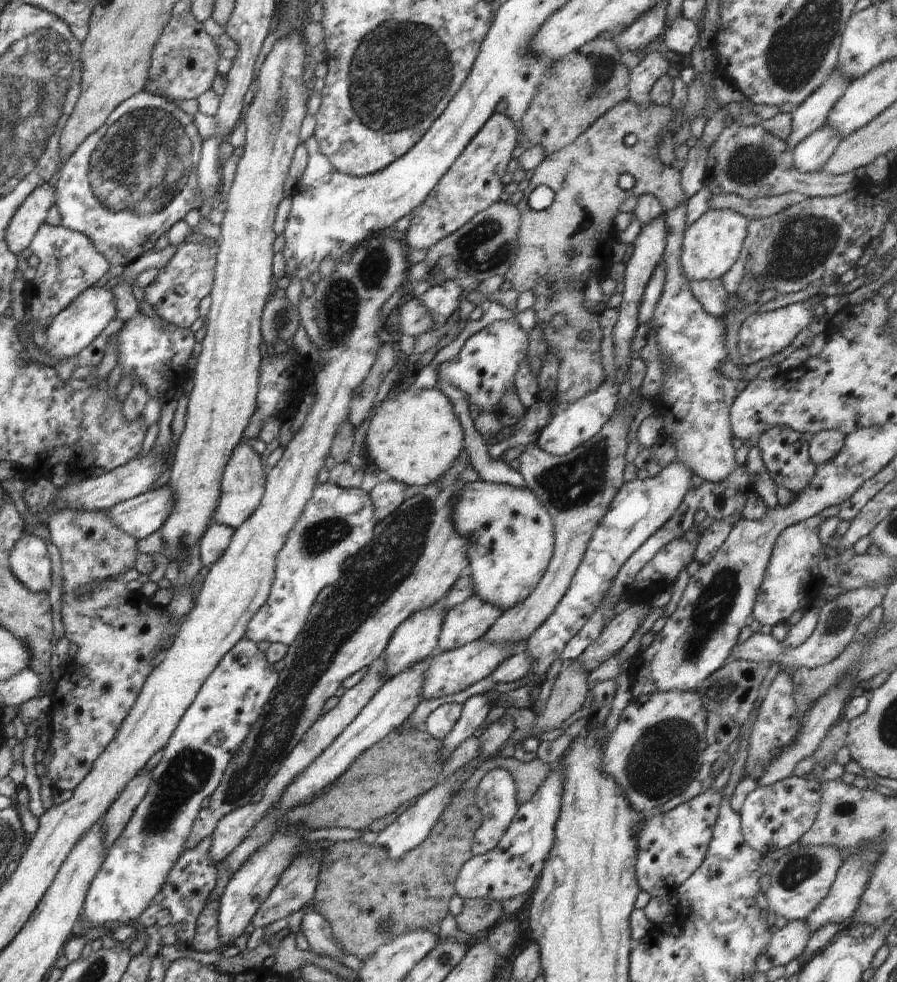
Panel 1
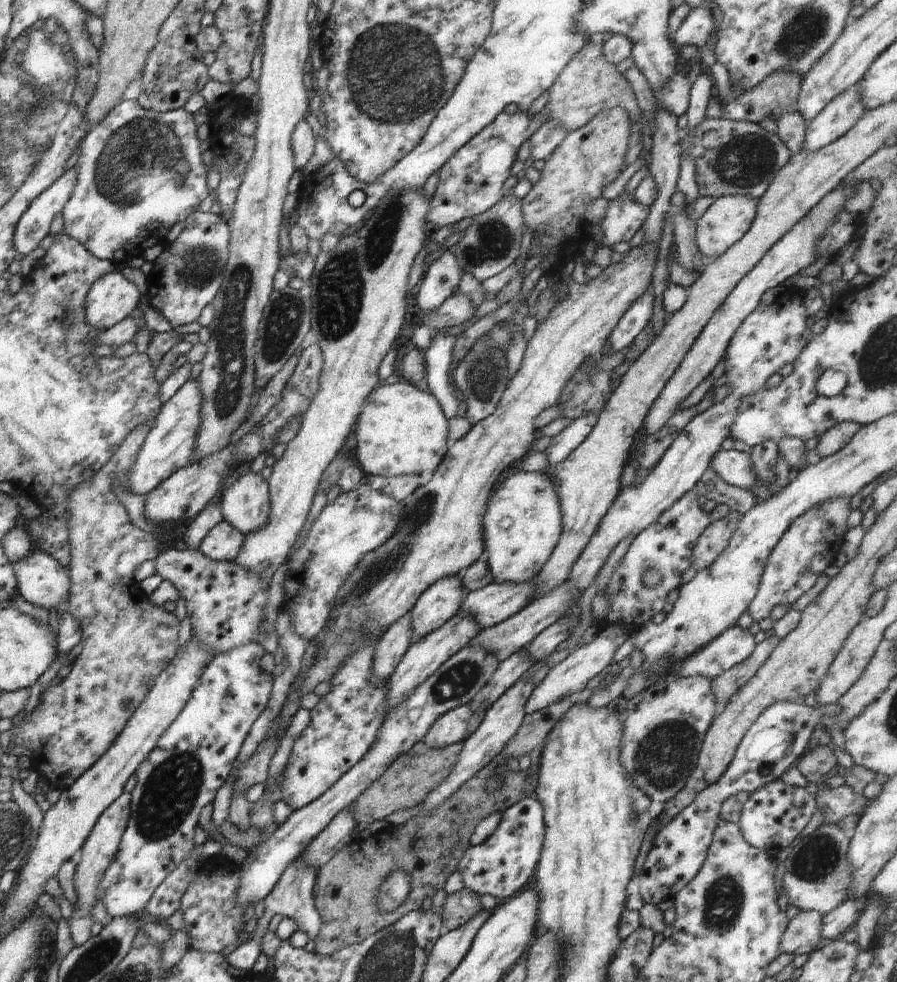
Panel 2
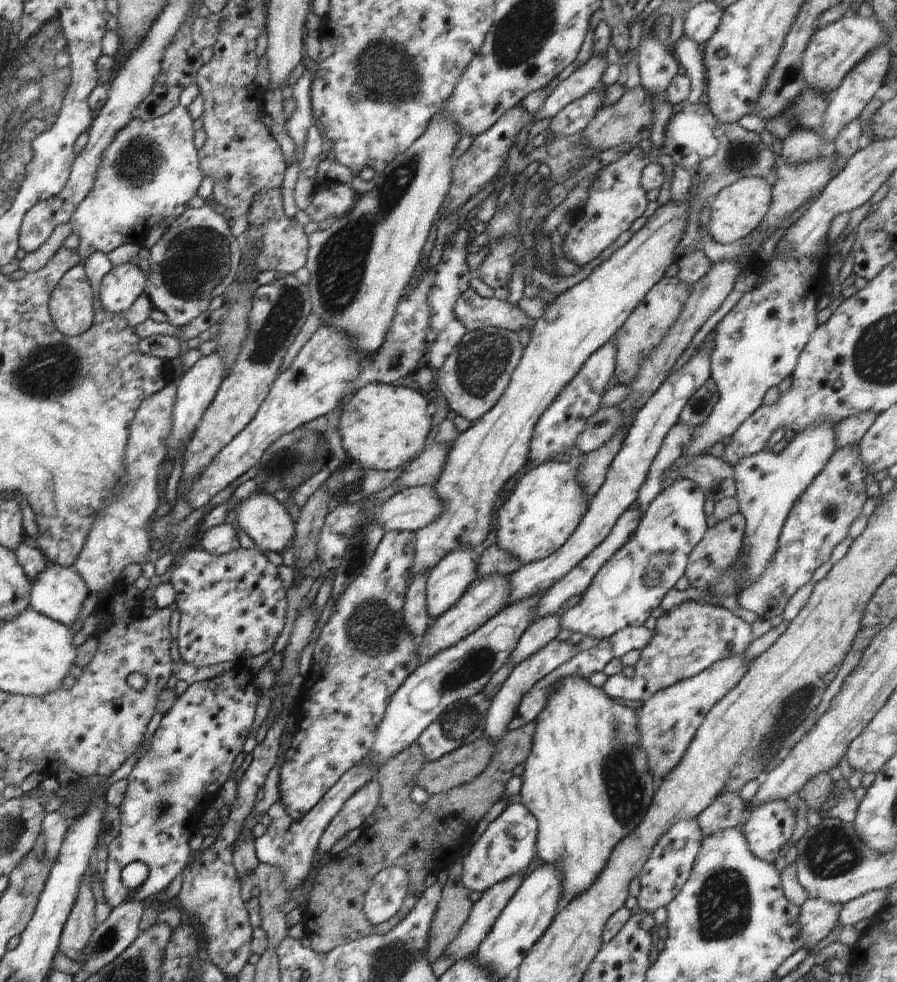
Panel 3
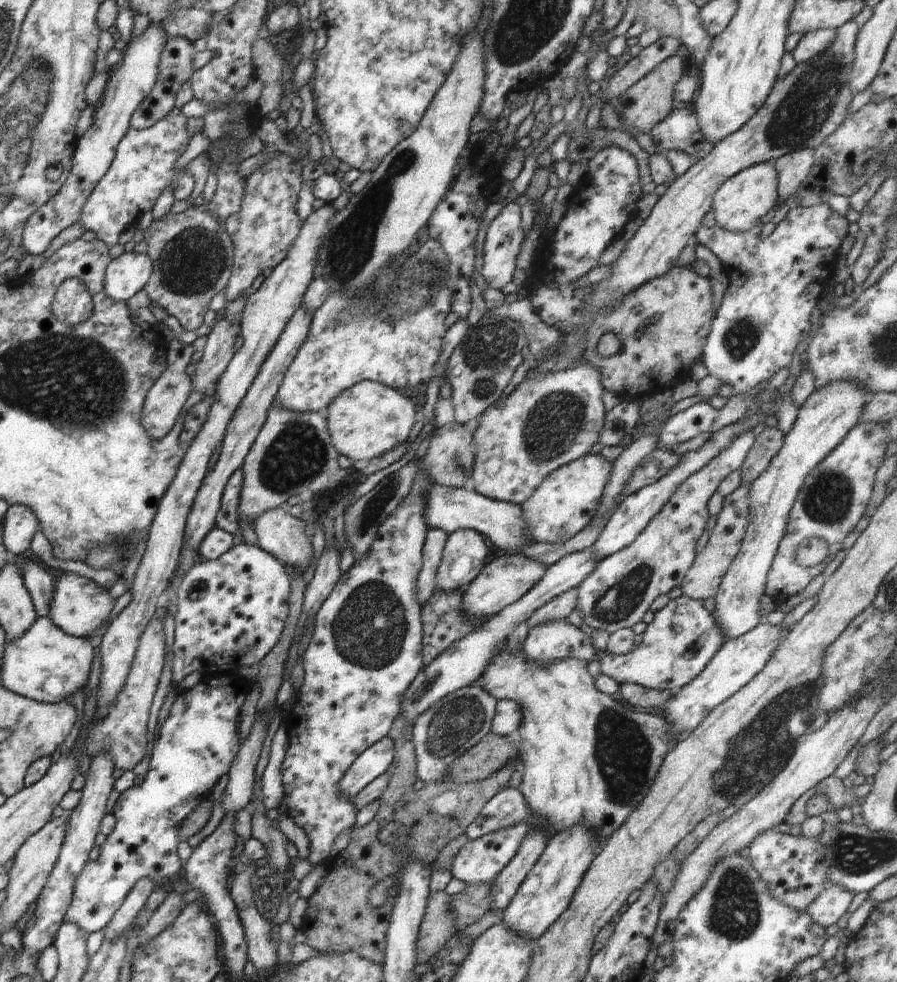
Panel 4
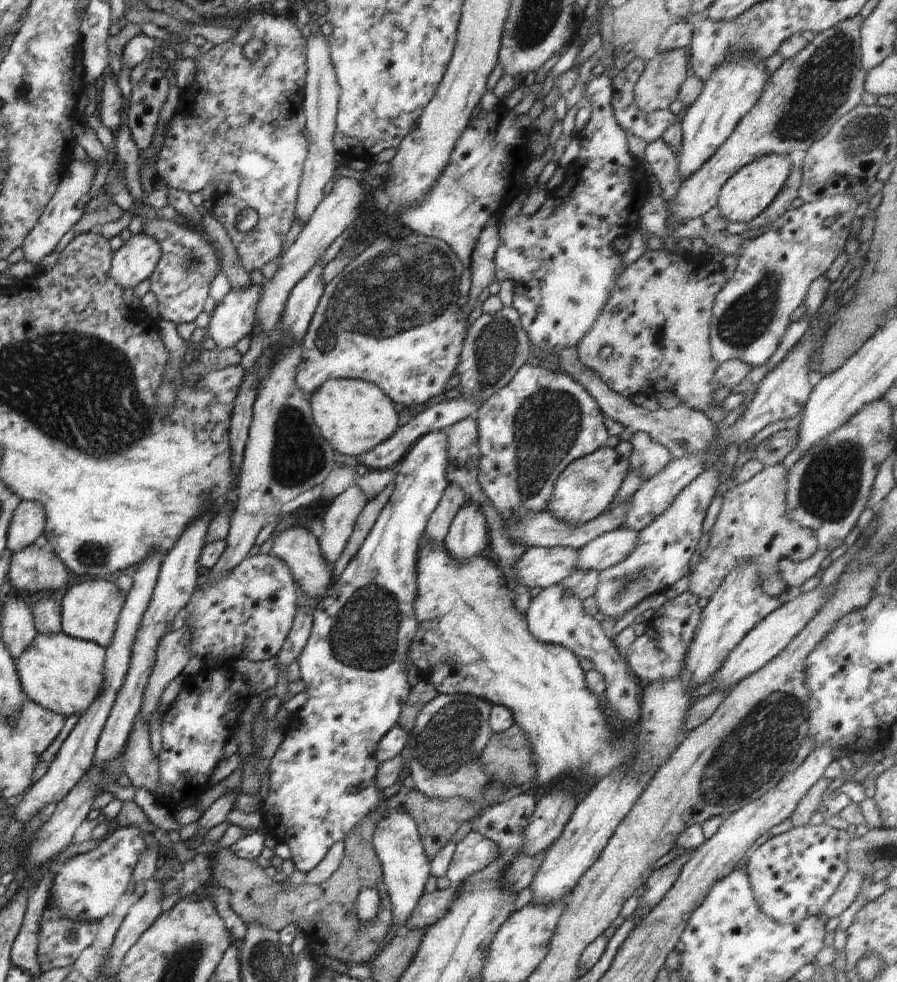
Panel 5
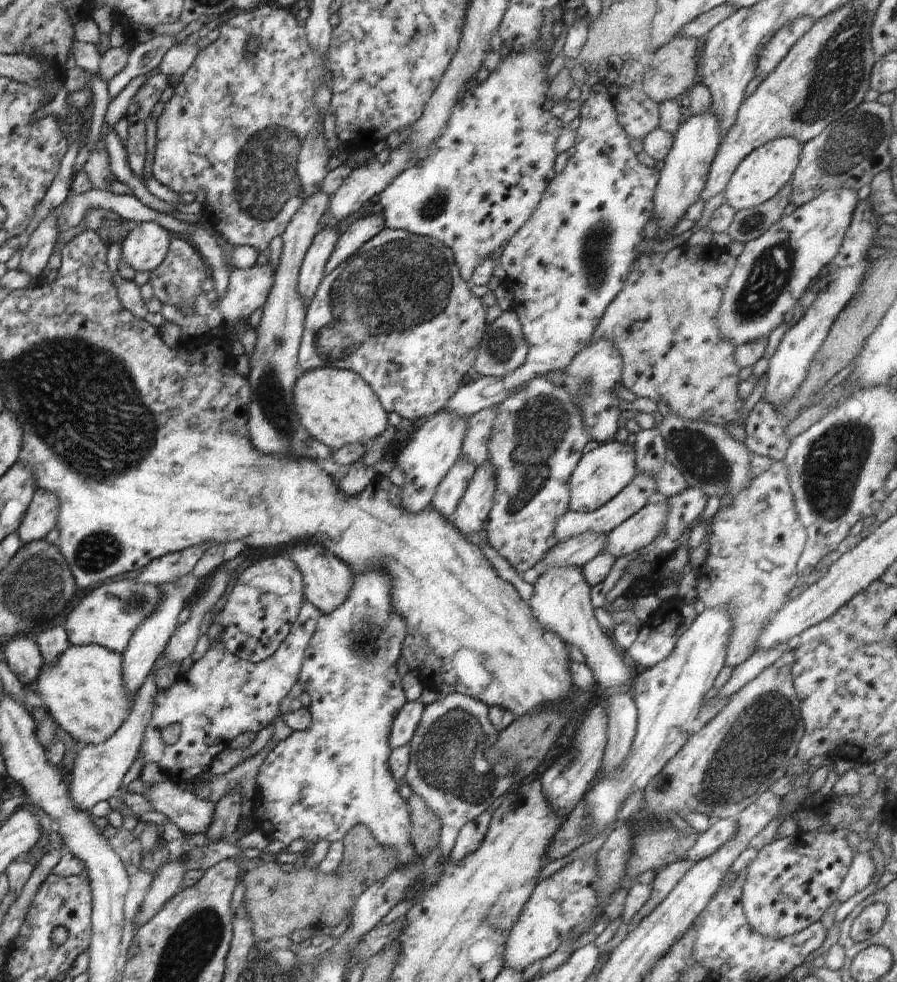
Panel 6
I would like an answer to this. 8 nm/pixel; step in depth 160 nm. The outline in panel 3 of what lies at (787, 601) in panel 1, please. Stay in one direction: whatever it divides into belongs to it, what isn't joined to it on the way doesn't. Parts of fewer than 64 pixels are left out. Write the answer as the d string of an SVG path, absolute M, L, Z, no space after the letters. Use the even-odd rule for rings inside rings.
M857 444L835 449L822 472L792 505L782 527L776 552L760 578L737 596L739 606L751 610L757 618L770 620L783 614L791 596L806 582L810 582L816 568L830 560L832 550L849 535L849 528L860 516L869 497L866 495L868 473Z

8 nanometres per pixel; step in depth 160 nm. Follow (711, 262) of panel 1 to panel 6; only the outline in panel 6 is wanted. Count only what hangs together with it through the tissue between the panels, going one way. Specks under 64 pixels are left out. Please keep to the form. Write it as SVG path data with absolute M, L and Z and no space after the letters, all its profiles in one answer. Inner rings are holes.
M785 136L768 141L765 145L759 146L747 154L730 177L725 188L726 203L737 211L757 207L769 198L776 196L780 189L790 182L800 162L802 151L803 145L797 138Z

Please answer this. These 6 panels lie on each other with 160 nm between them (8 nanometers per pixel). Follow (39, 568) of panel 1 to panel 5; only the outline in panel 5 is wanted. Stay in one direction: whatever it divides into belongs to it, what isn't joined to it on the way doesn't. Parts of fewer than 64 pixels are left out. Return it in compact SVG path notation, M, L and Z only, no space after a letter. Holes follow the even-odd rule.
M105 579L84 580L80 584L68 587L58 595L58 599L61 604L61 623L64 633L77 639L95 642L105 649L112 644L119 614L127 599L127 594L122 592L115 582Z

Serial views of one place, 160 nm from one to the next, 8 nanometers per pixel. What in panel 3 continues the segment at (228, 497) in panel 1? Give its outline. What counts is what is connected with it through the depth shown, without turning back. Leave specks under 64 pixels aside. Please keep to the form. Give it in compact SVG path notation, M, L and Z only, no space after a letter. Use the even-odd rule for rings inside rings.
M254 492L235 511L240 528L262 550L281 554L295 539L295 522L288 509L274 496Z

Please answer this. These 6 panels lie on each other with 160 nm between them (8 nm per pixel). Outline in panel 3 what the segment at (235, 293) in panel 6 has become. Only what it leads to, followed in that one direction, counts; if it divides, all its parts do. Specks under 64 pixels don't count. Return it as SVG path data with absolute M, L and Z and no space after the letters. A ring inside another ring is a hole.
M210 353L202 355L197 362L187 369L185 374L177 380L176 402L173 408L173 429L170 436L167 438L167 458L171 460L171 451L178 452L178 448L183 442L188 442L194 437L194 432L197 429L201 419L201 414L204 414L206 408L213 401L217 388L220 386L223 377L225 376L225 358L220 353Z

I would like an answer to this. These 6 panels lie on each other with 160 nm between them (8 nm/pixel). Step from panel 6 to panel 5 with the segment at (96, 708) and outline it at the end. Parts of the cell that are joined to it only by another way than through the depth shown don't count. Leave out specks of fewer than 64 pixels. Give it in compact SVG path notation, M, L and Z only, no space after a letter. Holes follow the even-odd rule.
M66 633L57 635L37 634L34 642L26 649L15 665L19 681L30 701L68 718L72 715L82 716L95 701L103 689L105 682L106 649L92 641L85 641L68 636Z

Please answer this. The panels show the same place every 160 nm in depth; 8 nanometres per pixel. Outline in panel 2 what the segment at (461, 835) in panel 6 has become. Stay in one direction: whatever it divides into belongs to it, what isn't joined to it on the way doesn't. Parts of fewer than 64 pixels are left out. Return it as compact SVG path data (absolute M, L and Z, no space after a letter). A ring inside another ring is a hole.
M534 796L514 803L502 812L502 818L493 833L484 842L471 845L462 855L458 865L464 886L481 894L490 894L500 902L513 897L534 876L545 835L543 808Z

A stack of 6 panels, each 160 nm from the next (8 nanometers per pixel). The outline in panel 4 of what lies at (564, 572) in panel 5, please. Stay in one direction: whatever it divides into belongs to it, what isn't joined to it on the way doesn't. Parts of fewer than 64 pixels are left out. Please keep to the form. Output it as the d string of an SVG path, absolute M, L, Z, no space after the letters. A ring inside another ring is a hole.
M507 553L495 558L479 572L479 575L466 587L463 594L463 611L475 617L492 616L503 608L520 600L540 579L546 574L549 566L538 559L521 555L520 553Z

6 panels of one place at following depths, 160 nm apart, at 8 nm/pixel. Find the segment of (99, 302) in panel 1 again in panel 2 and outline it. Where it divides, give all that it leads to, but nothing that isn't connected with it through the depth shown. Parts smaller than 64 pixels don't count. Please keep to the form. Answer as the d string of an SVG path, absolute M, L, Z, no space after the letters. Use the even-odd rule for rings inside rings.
M116 270L90 287L86 297L87 323L98 330L118 324L137 308L141 293L136 284Z

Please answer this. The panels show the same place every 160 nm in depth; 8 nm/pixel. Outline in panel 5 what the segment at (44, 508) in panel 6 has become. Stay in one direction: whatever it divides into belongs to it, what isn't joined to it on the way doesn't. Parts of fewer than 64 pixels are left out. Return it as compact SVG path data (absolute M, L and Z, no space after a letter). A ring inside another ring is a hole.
M21 500L8 527L7 547L13 552L33 545L45 529L46 515L41 502Z

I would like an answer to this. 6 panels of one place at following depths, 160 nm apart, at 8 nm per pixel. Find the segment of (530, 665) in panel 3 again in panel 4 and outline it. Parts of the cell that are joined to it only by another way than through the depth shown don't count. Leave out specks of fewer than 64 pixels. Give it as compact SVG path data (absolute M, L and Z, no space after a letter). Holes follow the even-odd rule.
M566 619L541 622L530 627L523 643L523 650L527 659L535 665L566 659L580 659L588 663L596 652L591 637L582 632L580 628L568 623Z

